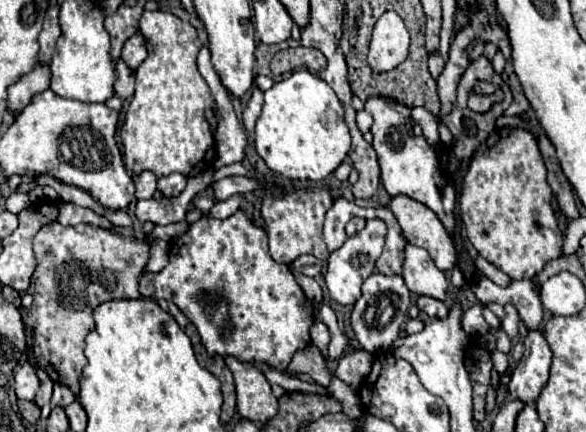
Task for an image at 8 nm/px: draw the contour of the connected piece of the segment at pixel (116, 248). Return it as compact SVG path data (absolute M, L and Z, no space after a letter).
M53 221L35 235L33 251L37 269L33 273L33 304L28 312L34 320L35 361L55 383L67 385L77 395L79 375L85 367L85 337L93 329L93 307L109 299L139 297L137 279L147 265L149 243L127 243L127 237L95 225L63 227Z

